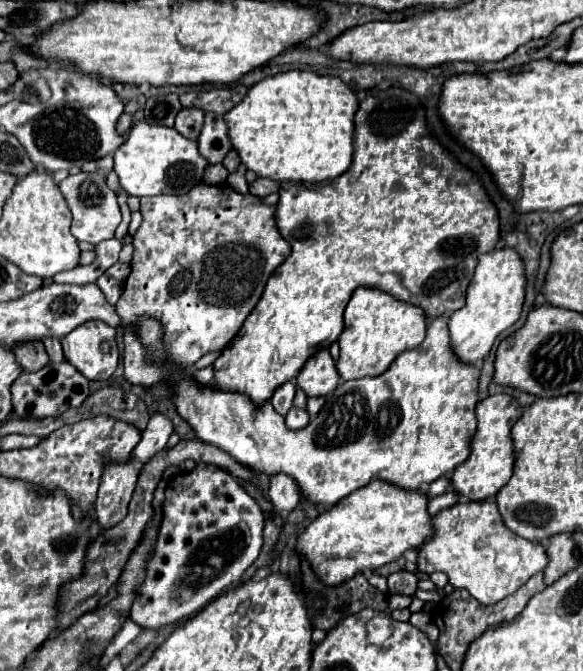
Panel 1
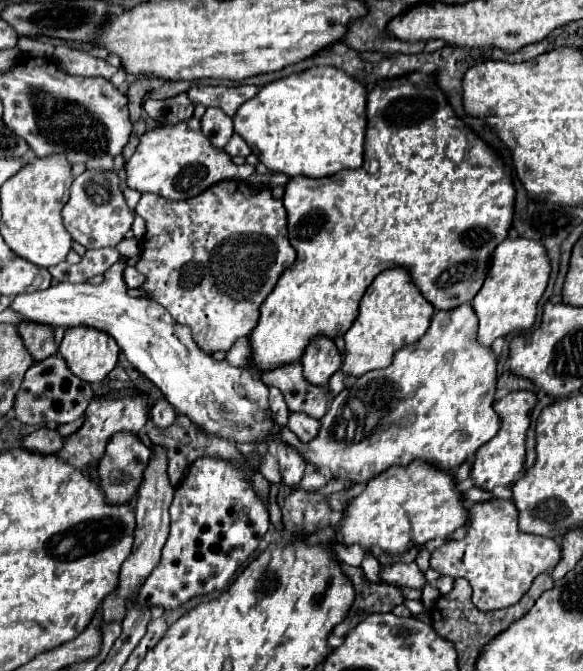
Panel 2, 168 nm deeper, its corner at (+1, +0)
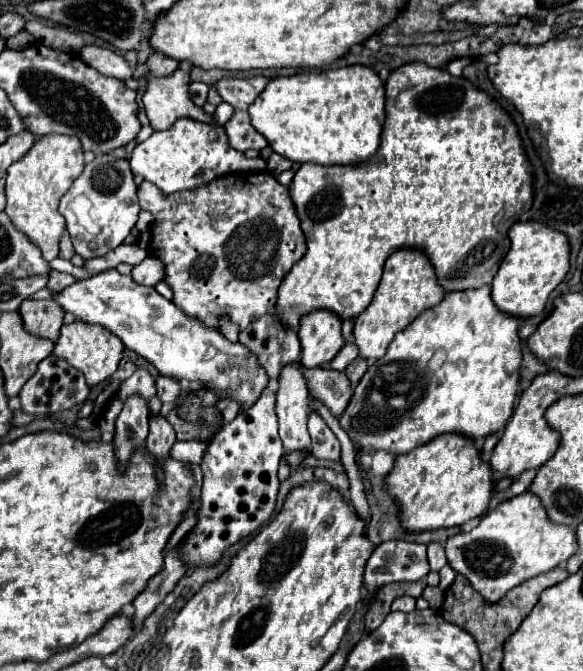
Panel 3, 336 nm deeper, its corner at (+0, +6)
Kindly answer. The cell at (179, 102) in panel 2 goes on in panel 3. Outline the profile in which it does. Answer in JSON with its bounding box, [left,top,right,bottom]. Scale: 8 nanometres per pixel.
[190,82,210,106]

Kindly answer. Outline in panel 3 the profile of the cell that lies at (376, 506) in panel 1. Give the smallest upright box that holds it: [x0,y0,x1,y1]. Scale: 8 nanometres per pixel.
[386,436,494,530]

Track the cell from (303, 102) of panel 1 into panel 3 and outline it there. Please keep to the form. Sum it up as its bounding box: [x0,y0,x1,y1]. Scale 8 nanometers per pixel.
[248,66,384,164]

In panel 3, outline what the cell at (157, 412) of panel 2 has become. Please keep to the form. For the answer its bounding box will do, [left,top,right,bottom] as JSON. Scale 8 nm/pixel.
[156,376,180,404]

